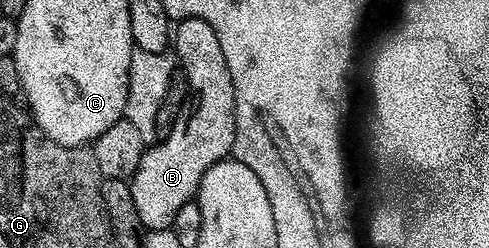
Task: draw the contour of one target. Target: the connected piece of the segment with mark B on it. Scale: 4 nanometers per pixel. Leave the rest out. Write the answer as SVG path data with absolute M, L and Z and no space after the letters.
M182 17L176 22L175 32L171 37L171 45L179 58L180 68L189 82L187 104L177 117L175 127L166 137L146 148L139 159L139 167L134 171L129 186L131 199L135 199L135 211L139 211L139 219L146 230L170 228L175 219L175 211L183 207L183 203L194 200L197 188L207 170L215 163L226 160L233 152L235 143L235 87L231 83L231 71L227 71L227 59L223 59L223 47L219 47L219 35L211 31L211 23L203 23L198 17Z

